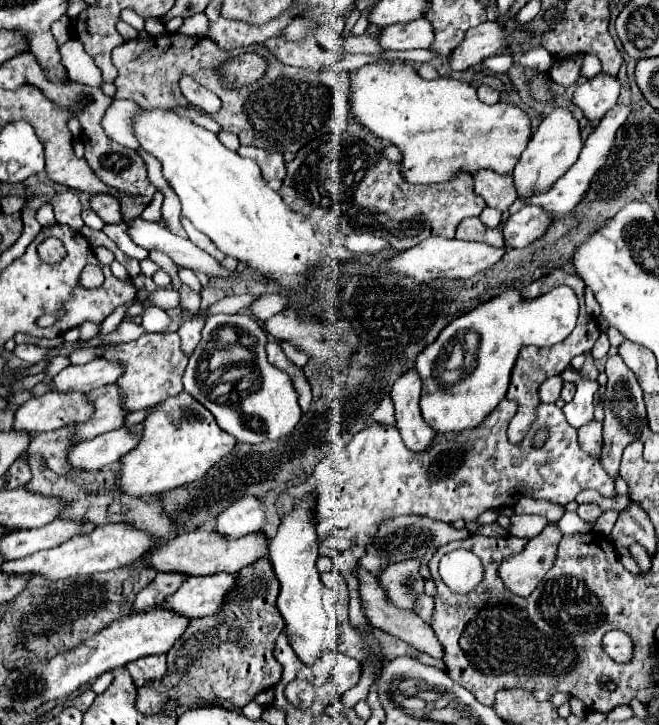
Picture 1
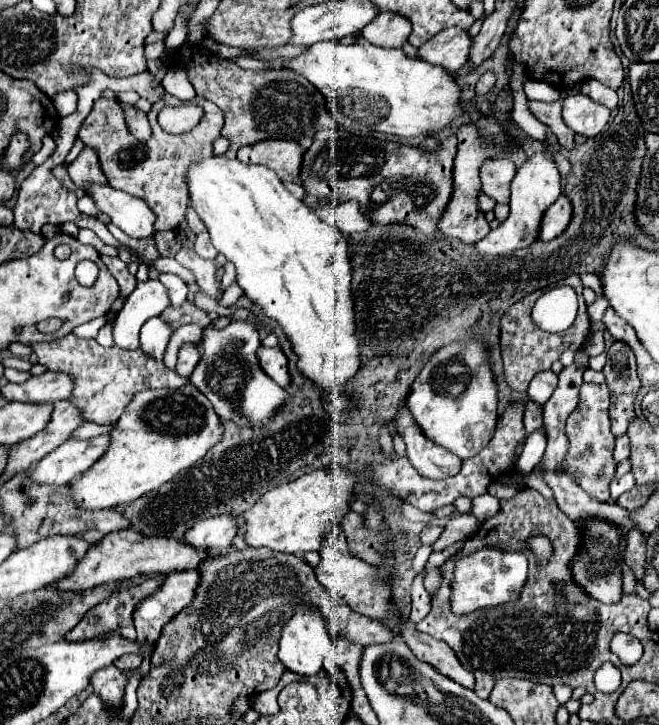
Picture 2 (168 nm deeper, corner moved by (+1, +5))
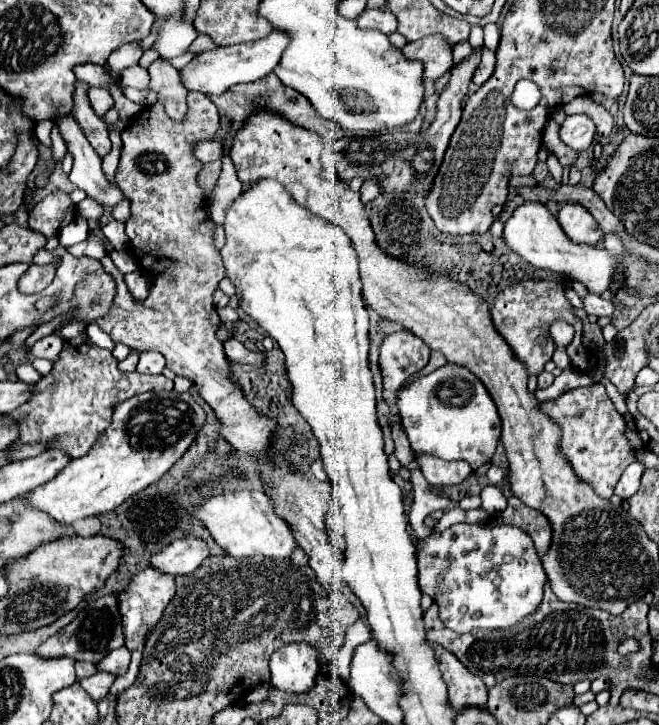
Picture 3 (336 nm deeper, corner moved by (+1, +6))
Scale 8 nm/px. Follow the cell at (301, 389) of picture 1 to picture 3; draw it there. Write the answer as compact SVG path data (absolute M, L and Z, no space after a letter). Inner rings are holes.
M230 338L230 340L224 342L224 352L226 352L228 360L240 362L240 364L250 364L250 366L256 366L256 368L264 366L264 358L266 358L266 352L262 352L262 350L252 352L236 338Z

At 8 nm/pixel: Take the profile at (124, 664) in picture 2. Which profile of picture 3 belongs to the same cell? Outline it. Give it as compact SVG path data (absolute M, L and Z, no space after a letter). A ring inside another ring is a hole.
M118 648L118 650L110 652L98 664L98 670L108 670L112 674L124 674L128 670L128 664L130 664L130 652L126 648Z

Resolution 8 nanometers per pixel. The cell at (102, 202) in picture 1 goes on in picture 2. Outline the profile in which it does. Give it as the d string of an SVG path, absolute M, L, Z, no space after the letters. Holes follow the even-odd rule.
M84 147L80 151L80 155L74 159L74 163L68 167L70 179L84 189L84 183L106 183L104 173L100 169L100 161L98 155L92 147Z

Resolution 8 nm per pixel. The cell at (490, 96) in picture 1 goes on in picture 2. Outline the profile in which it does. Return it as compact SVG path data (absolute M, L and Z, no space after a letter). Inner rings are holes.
M486 71L486 73L480 75L480 79L476 83L476 93L490 93L492 91L492 85L494 85L492 71Z

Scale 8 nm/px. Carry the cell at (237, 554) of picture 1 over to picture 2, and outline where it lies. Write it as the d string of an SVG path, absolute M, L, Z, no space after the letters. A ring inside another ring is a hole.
M122 529L122 531L112 531L104 535L100 541L92 543L92 547L86 551L86 555L74 565L74 571L66 575L64 579L58 579L54 587L58 591L88 591L94 589L102 583L112 583L118 579L130 579L136 575L166 575L168 571L180 571L180 569L196 569L204 557L208 555L196 555L192 547L184 547L184 541L174 541L174 539L148 539L142 537L138 531L132 529Z

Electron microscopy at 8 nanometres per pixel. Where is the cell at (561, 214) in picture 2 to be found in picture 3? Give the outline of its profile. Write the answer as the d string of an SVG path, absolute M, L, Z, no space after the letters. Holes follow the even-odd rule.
M566 202L560 208L558 222L560 222L564 234L568 234L568 238L572 238L572 242L596 244L602 240L602 230L596 224L596 220L592 218L592 214L576 202Z

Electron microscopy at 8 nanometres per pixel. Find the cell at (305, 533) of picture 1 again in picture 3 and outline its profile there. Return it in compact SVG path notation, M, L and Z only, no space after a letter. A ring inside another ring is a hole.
M306 642L286 644L270 656L270 672L272 686L294 694L308 692L320 672L318 650Z

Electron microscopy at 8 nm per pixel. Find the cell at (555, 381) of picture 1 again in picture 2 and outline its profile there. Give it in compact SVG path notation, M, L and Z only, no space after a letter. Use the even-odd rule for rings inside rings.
M540 371L540 375L536 375L532 381L530 381L530 387L528 387L528 397L540 405L544 405L550 395L554 393L558 385L558 377L552 373L552 371Z

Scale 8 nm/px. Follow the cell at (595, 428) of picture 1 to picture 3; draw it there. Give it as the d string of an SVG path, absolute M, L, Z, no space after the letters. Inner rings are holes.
M604 384L574 388L556 400L542 402L540 410L562 428L558 450L570 462L574 474L578 474L584 484L590 484L598 496L610 498L620 474L634 462L634 450L624 438L624 418L616 412Z

